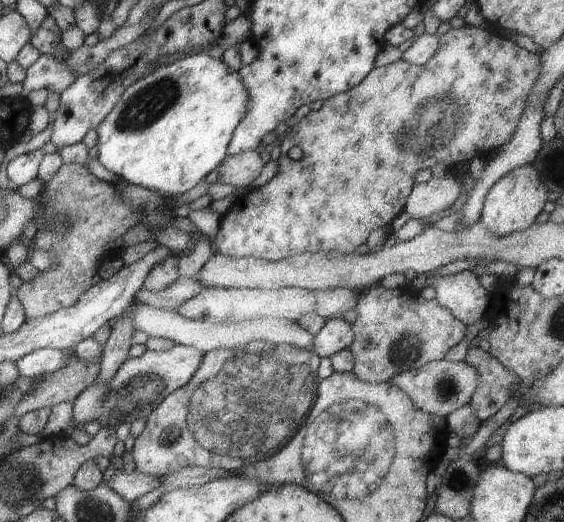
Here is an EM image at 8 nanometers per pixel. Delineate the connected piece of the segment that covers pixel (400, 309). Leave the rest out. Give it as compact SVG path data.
M382 283L375 284L360 293L359 302L355 308L357 320L352 325L355 337L349 346L355 358L352 372L363 381L381 383L389 381L397 374L420 368L432 361L439 361L446 352L456 346L465 336L467 325L460 322L436 299L424 299L419 293L408 290L405 286L386 288Z

